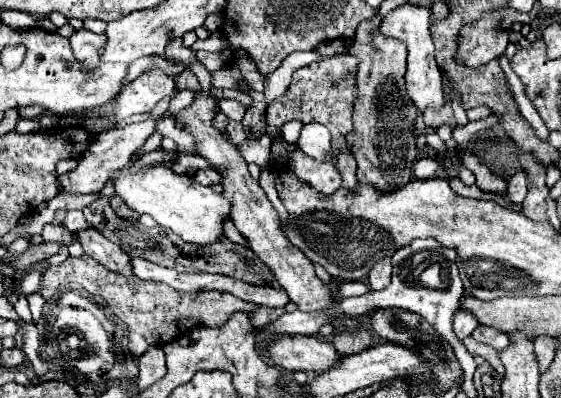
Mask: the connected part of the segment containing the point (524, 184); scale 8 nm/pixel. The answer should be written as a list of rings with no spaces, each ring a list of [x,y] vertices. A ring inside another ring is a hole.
[[[520,169],[508,181],[508,197],[506,199],[512,201],[512,203],[522,203],[526,193],[528,193],[528,173]]]

